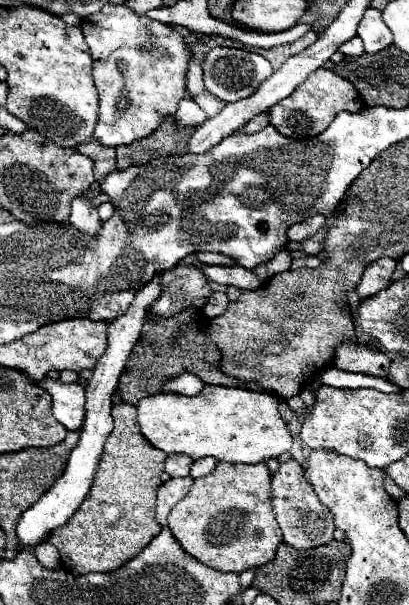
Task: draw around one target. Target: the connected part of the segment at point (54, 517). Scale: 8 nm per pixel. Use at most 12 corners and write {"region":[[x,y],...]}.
{"region":[[160,275],[108,323],[108,347],[86,385],[80,443],[62,477],[20,517],[18,549],[76,513],[112,431],[112,393]]}

